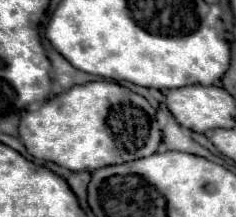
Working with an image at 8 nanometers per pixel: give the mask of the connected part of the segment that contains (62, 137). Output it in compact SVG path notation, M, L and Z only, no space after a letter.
M95 80L95 82L71 86L69 90L43 102L41 108L37 110L25 110L19 120L19 138L23 140L27 152L35 158L55 162L75 172L79 170L93 172L109 164L131 162L155 154L161 142L161 130L155 120L155 110L149 106L149 102L143 96L129 92L129 88L119 86L117 82Z

